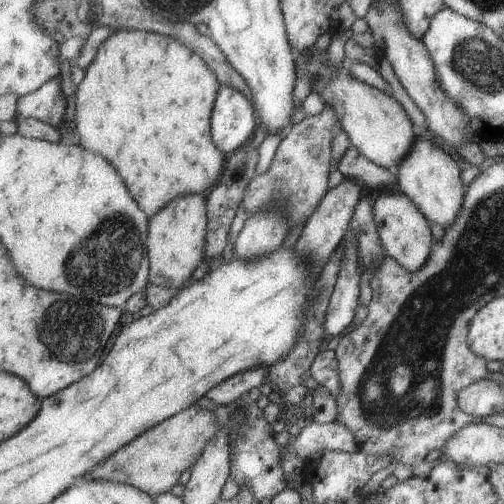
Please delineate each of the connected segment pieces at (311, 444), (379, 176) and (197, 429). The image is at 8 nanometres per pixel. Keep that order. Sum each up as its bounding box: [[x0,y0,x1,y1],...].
[[287,421,359,462],[338,147,398,190],[83,405,216,498]]

